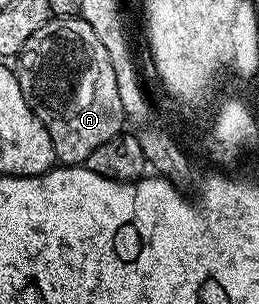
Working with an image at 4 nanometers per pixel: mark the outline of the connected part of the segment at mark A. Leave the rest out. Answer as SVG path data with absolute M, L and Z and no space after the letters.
M56 16L48 20L45 26L41 26L41 30L37 30L37 34L33 34L29 38L29 42L25 42L22 52L17 57L17 63L19 63L17 75L21 86L21 94L25 94L25 102L29 102L35 117L43 123L45 130L49 130L49 138L53 142L55 159L60 165L82 165L89 158L89 154L93 154L93 150L97 150L97 146L102 146L104 142L109 142L109 138L113 138L124 131L125 113L121 102L121 94L117 94L117 74L113 74L113 62L109 62L109 53L105 51L105 46L101 46L101 38L97 38L97 34L93 34L93 26L89 26L89 22L85 22L79 16Z

